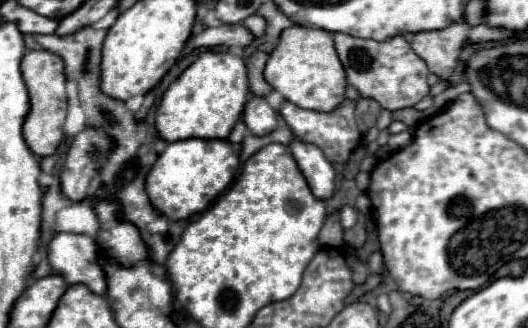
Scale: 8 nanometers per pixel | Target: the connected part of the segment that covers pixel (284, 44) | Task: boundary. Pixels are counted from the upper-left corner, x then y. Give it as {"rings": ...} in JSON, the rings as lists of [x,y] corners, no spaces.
{"rings":[[[289,27],[281,33],[275,51],[269,55],[265,67],[267,83],[279,91],[287,101],[315,111],[335,111],[345,101],[347,75],[337,57],[333,35],[315,27]]]}

